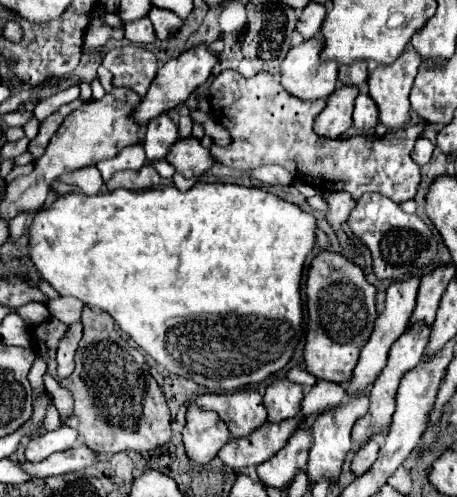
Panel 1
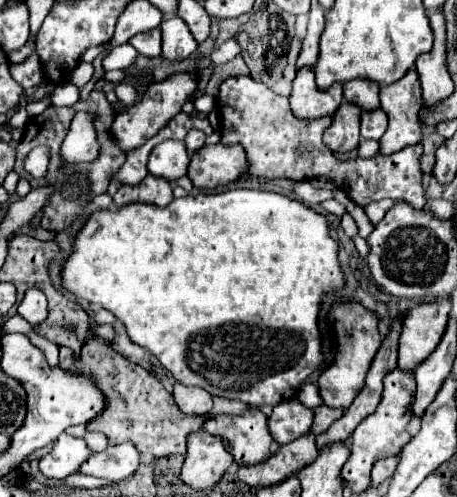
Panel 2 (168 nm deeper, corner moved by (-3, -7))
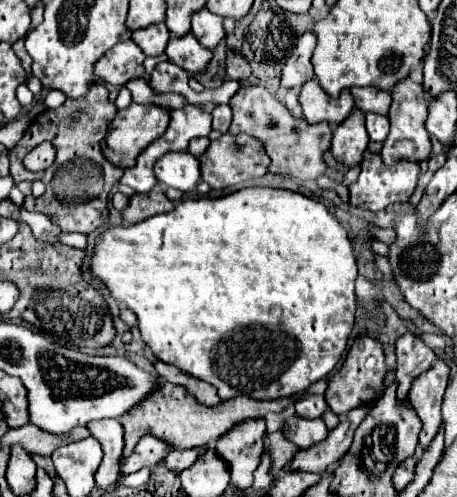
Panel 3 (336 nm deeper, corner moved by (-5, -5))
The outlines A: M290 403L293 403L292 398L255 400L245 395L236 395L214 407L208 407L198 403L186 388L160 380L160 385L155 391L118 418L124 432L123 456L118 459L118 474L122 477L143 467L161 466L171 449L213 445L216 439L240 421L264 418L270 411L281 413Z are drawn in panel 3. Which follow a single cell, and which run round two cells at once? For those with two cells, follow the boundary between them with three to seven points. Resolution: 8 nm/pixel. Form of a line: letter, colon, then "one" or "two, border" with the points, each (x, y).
A: two, border (170, 449), (162, 440), (147, 433), (134, 445), (131, 451), (123, 455)

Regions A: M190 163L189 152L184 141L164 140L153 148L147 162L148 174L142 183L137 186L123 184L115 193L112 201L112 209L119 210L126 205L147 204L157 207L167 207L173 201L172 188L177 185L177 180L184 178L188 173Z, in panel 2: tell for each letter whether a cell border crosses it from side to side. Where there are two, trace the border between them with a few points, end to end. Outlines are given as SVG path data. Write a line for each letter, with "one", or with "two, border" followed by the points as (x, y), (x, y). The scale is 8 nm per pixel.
A: two, border (148, 174), (155, 174), (164, 178), (173, 186)

